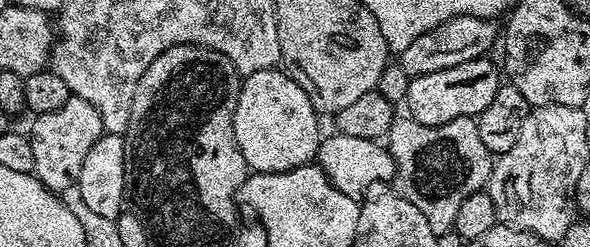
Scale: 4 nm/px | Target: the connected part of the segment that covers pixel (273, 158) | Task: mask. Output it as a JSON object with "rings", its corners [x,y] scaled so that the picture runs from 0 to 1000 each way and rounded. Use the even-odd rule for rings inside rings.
{"rings":[[[473,271],[437,283],[412,312],[393,506],[397,575],[410,607],[427,696],[483,696],[531,660],[546,571],[536,437],[519,397],[519,364]]]}

